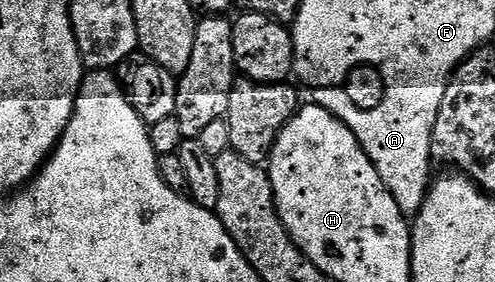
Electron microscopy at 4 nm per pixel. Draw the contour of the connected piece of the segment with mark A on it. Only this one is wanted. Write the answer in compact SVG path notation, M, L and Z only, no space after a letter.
M316 87L310 94L310 101L314 105L325 108L331 115L337 116L354 132L403 214L418 214L430 189L429 174L431 166L433 167L432 134L440 108L435 106L435 110L431 110L431 106L427 106L427 110L423 110L423 114L415 114L415 118L411 118L411 114L407 114L407 118L399 118L399 102L403 102L399 94L387 95L373 111L361 110L356 106L344 87Z

